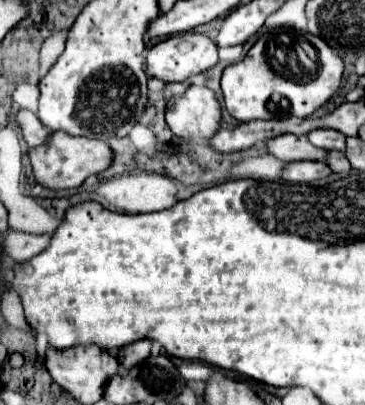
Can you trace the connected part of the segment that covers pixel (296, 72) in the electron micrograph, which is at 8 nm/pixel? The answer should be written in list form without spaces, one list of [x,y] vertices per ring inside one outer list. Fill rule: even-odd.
[[[279,27],[267,31],[243,61],[223,71],[221,89],[227,111],[243,123],[253,119],[285,119],[291,115],[309,117],[331,99],[341,85],[341,77],[343,61],[323,39],[317,39],[309,31]],[[281,99],[287,99],[289,105],[281,107]]]

